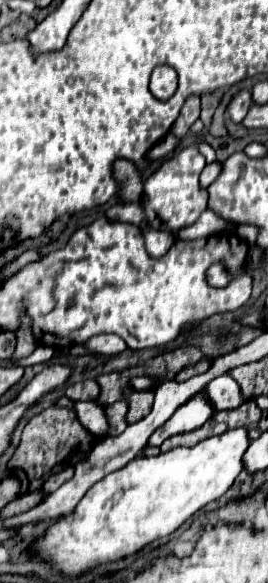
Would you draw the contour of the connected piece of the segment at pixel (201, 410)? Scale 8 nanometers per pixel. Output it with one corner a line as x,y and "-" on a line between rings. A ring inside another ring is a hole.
204,393
194,395
188,403
184,403
182,407
176,409
176,413
162,425
158,427
150,439
148,445
150,447
160,447
164,439
168,439
168,435
176,435
182,431
192,431
194,427
200,427
200,423
206,423
206,419
214,413
212,405
208,403

